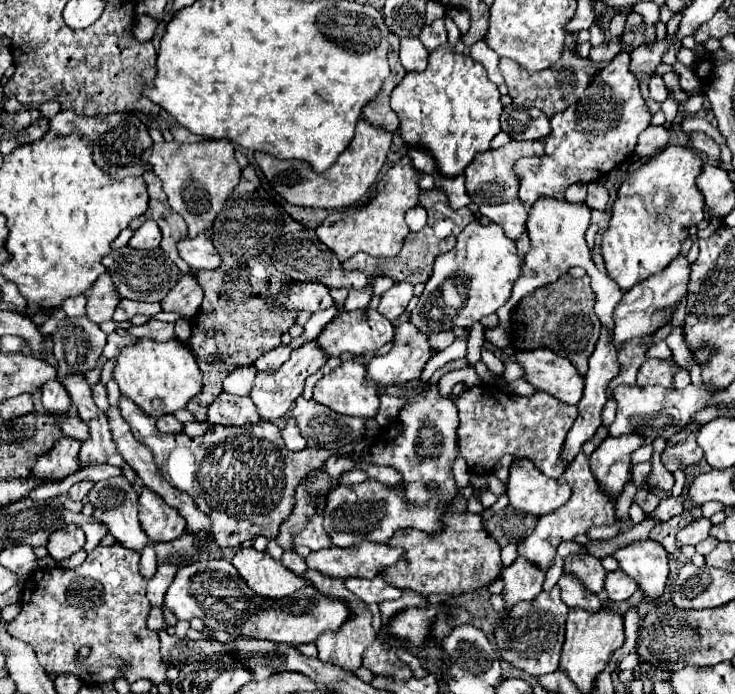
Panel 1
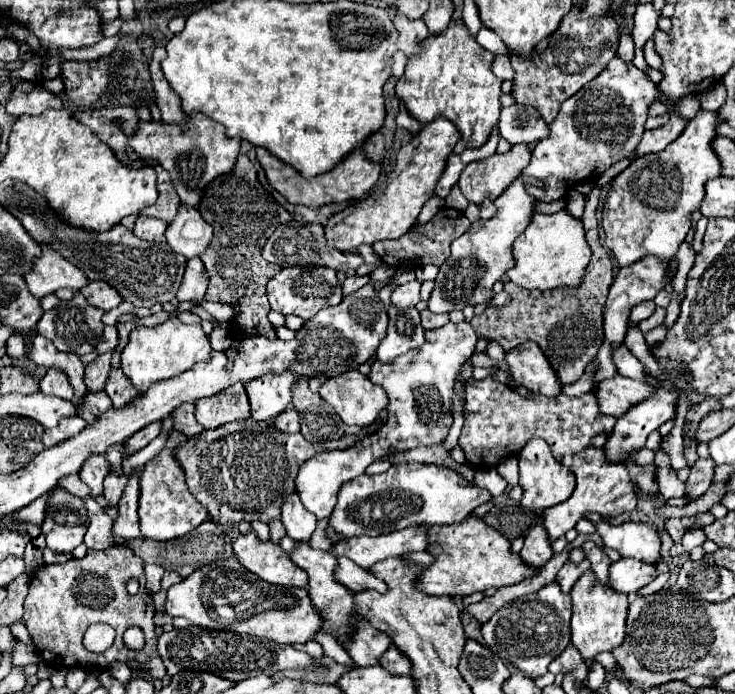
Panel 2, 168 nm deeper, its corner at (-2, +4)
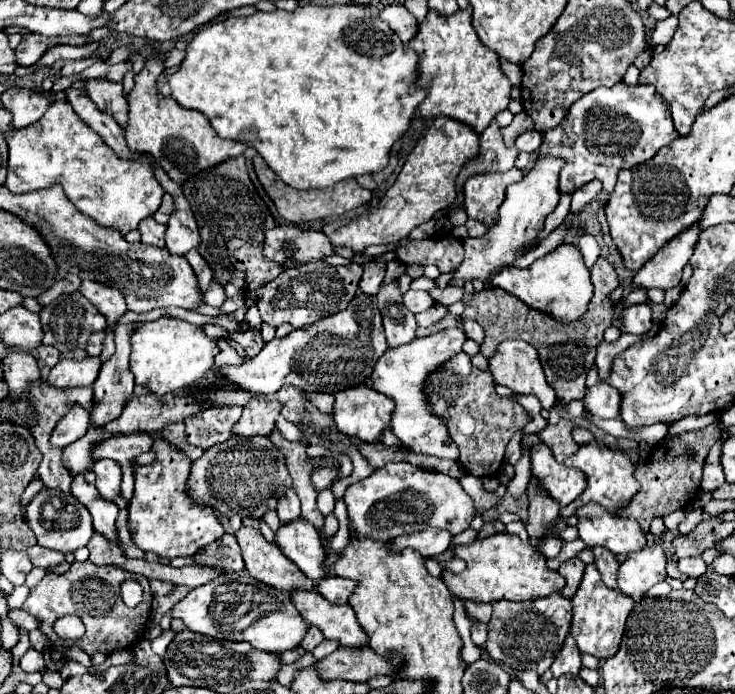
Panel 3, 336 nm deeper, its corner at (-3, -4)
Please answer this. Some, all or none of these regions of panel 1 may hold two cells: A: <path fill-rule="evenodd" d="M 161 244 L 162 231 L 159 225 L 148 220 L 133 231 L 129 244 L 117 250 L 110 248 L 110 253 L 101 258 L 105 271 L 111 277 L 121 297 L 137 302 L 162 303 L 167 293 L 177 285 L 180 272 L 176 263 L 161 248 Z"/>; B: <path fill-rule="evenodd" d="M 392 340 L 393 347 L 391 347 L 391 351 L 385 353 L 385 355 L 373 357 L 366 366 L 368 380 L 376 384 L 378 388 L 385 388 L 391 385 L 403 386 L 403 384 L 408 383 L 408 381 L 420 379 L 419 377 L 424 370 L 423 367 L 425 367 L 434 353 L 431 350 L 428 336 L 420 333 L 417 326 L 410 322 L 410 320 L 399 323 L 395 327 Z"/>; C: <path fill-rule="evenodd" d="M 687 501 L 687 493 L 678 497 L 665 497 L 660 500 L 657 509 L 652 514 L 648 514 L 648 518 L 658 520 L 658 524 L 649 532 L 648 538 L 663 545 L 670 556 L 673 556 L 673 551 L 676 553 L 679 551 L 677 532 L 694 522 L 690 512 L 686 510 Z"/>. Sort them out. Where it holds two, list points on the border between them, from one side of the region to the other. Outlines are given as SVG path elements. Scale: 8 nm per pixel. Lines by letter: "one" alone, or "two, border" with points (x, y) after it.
A: two, border (127, 244), (133, 248), (146, 250), (160, 247)
B: one
C: two, border (686, 511), (676, 514), (668, 520), (658, 522)

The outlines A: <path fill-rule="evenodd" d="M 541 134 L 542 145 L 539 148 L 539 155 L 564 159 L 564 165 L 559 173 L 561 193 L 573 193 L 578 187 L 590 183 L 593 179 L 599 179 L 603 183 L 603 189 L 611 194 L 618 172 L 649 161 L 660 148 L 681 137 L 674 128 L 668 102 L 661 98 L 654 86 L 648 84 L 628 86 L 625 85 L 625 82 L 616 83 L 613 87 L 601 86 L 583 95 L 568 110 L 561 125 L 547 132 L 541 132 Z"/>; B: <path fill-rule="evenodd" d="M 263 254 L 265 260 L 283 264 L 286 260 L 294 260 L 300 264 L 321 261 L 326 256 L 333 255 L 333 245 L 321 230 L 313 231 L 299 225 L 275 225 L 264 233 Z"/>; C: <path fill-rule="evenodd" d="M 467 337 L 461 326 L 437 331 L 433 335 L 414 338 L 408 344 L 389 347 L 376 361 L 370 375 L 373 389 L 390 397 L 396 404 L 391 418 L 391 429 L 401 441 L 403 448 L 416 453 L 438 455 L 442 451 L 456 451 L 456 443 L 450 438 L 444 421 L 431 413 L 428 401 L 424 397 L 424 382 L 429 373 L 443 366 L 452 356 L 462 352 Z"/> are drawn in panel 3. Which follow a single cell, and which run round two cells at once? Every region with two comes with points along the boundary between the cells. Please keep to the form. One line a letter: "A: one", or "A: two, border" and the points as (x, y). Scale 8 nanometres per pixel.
A: one
B: one
C: one

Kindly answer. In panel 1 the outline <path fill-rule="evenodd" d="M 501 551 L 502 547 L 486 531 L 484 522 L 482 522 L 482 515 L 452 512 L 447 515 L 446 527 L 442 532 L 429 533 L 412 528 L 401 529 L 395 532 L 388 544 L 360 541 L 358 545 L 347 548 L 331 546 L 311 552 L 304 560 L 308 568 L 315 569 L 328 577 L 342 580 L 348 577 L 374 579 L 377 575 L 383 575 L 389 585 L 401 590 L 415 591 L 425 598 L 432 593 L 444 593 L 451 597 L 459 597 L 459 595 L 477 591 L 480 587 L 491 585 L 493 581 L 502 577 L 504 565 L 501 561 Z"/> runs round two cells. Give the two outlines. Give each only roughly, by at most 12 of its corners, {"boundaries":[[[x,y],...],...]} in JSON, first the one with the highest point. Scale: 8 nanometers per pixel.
{"boundaries":[[[452,512],[442,532],[407,528],[381,572],[401,590],[459,597],[502,577],[482,515]],[[360,541],[311,552],[308,568],[328,577],[374,579],[401,547]]]}

